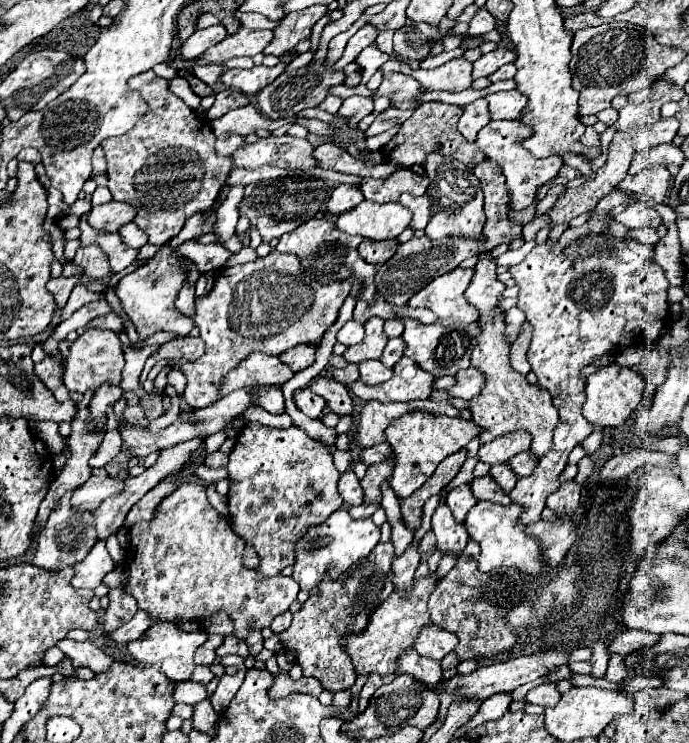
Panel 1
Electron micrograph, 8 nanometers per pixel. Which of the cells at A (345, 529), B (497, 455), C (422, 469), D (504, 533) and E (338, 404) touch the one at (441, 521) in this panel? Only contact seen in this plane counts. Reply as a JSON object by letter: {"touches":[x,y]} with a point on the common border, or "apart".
{"A":"apart","B":"apart","C":"apart","D":{"touches":[467,530]},"E":"apart"}

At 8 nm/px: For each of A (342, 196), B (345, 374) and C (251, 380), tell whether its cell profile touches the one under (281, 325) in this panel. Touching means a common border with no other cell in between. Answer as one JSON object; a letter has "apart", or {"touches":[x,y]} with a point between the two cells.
{"A":"apart","B":"apart","C":{"touches":[232,369]}}

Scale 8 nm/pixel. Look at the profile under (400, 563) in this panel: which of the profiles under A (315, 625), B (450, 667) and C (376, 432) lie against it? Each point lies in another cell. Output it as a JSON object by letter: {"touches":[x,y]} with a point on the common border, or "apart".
{"A":{"touches":[393,572]},"B":"apart","C":"apart"}

